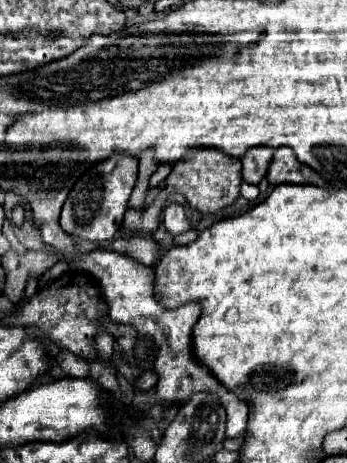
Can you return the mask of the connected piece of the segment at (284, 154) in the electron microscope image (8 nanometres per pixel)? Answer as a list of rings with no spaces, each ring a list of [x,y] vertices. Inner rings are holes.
[[[283,146],[275,150],[273,162],[269,166],[267,172],[267,182],[269,186],[277,186],[277,184],[313,184],[313,186],[327,186],[327,182],[309,166],[303,166],[291,148]]]

